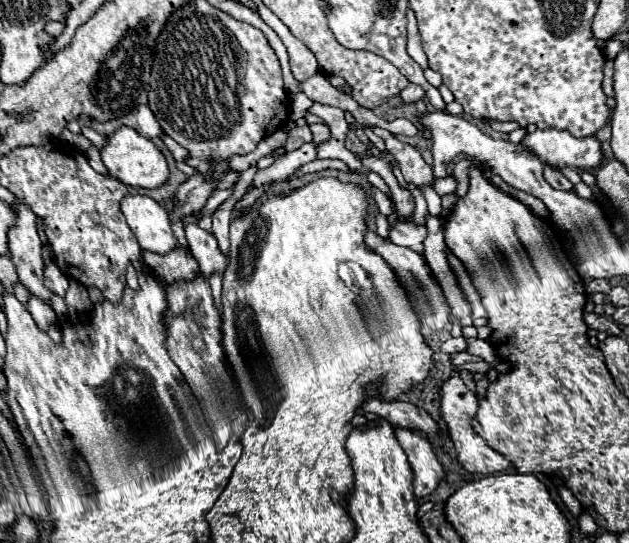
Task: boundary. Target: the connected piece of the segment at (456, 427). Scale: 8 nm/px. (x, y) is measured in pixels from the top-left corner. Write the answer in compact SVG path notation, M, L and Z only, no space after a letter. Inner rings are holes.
M451 376L443 384L441 414L443 414L443 420L447 424L447 434L457 450L461 464L473 474L495 474L495 472L503 472L503 470L511 468L511 462L501 452L493 450L489 444L485 444L485 440L481 440L481 436L477 436L477 432L473 428L475 412L477 412L477 396L461 382L459 376Z

